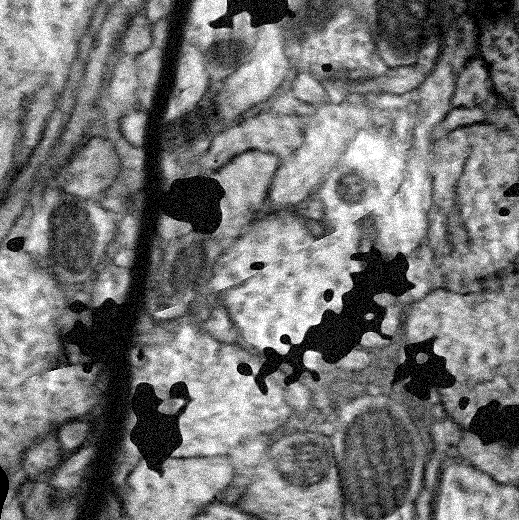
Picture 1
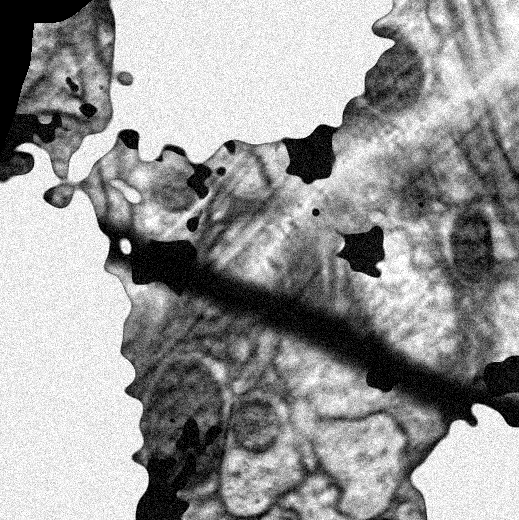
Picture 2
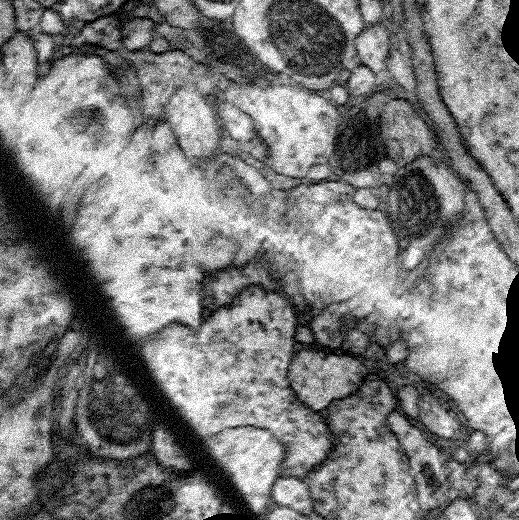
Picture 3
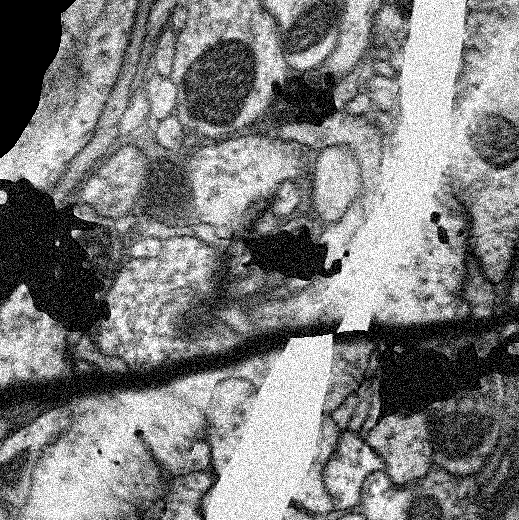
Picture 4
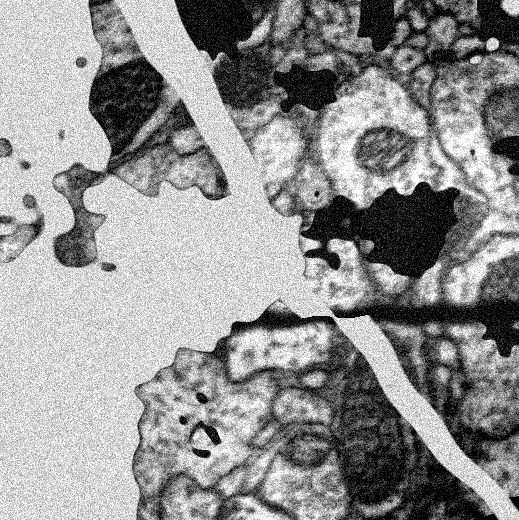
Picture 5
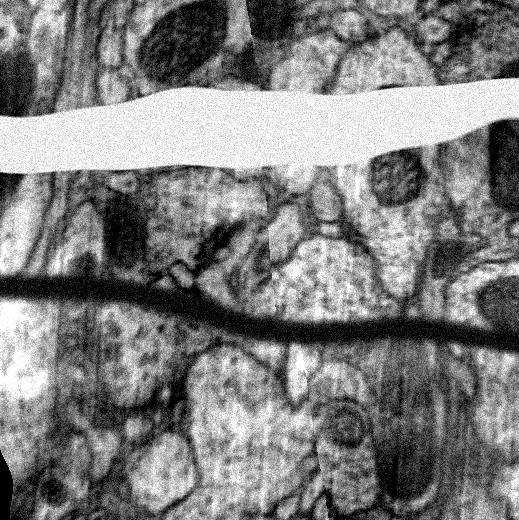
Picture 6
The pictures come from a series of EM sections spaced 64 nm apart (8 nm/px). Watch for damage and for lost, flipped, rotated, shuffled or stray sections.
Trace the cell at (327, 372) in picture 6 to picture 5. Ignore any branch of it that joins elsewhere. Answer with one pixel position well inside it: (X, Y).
(293, 406)

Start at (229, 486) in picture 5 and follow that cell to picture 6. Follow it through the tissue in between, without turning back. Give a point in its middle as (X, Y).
(287, 509)

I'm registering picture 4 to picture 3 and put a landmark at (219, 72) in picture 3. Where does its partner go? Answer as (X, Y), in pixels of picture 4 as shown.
(303, 134)

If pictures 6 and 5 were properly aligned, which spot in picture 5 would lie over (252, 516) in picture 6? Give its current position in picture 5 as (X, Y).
(191, 491)

